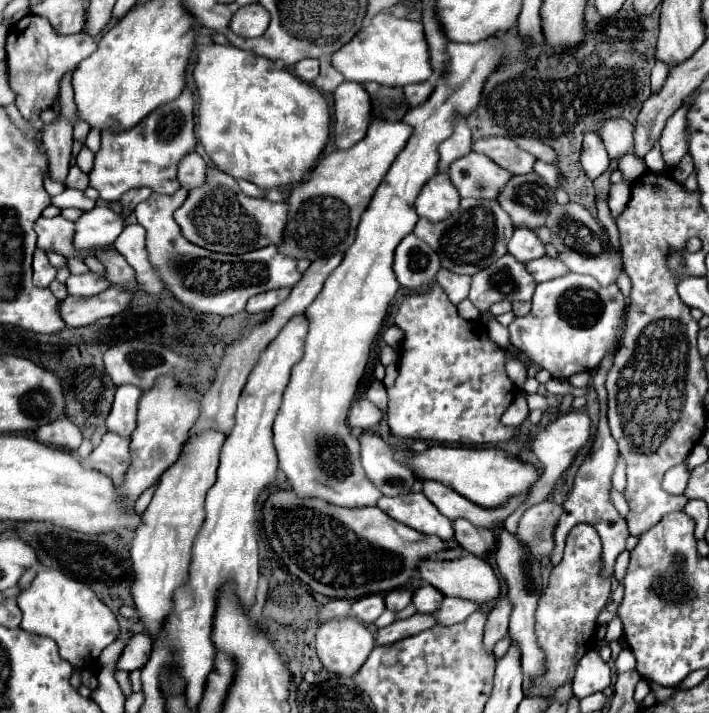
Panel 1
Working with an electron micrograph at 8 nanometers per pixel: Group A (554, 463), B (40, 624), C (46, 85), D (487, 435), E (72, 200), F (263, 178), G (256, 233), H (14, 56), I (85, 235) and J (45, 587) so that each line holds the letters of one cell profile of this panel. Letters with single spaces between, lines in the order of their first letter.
A
B J
C H
D
E
F
G
I

